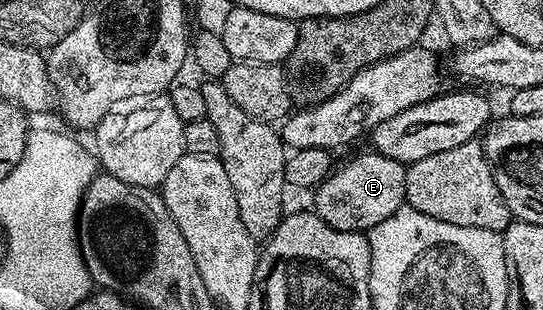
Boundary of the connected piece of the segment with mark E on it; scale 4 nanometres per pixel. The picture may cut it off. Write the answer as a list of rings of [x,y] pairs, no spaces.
[[[371,149],[365,155],[356,155],[345,167],[340,166],[320,183],[315,190],[313,208],[331,228],[367,233],[378,221],[394,217],[406,203],[405,164],[394,157],[382,157]]]

